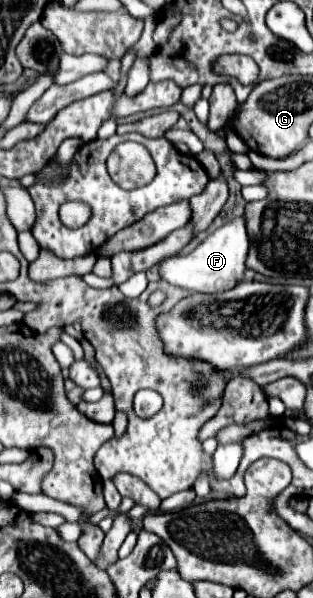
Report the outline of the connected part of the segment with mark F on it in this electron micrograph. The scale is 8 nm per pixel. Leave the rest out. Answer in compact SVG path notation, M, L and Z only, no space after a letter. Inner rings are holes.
M234 217L226 221L222 227L212 231L194 251L188 255L174 255L160 263L160 277L172 285L182 289L190 289L196 293L220 293L234 289L238 283L244 281L246 271L246 257L248 257L248 231L246 231L246 217Z

